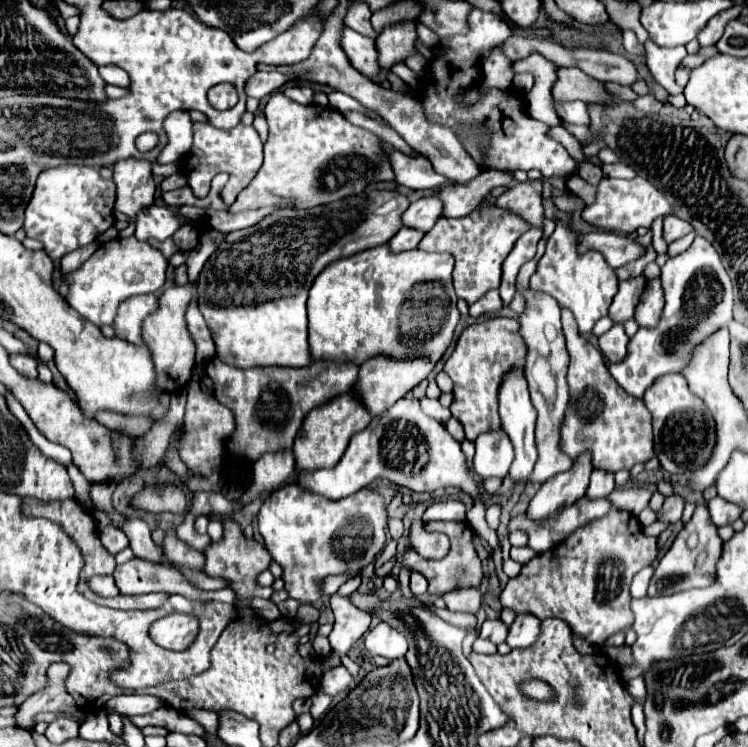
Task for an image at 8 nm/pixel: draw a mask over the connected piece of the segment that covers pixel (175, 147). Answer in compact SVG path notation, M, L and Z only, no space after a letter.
M174 110L164 120L164 130L168 136L168 144L158 154L158 164L172 164L178 162L180 156L190 150L192 142L192 120L186 110Z

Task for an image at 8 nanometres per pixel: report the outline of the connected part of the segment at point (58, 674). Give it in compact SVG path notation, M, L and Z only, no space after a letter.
M54 662L46 670L46 686L34 692L24 700L24 704L18 708L16 724L20 728L30 730L34 726L32 718L38 712L66 712L72 714L78 722L84 720L84 714L76 706L74 698L66 692L66 678L70 674L70 666L66 662Z

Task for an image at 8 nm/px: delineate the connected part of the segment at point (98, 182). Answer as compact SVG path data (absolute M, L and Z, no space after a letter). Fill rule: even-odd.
M76 164L56 166L38 176L36 188L24 212L23 228L30 238L44 244L44 250L52 260L60 260L64 254L92 244L114 224L114 200L114 182L104 180L96 168Z

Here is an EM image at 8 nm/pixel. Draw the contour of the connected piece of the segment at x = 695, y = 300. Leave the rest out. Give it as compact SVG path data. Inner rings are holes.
M696 236L686 252L668 258L668 264L662 266L660 280L666 306L658 328L640 328L628 344L626 358L618 364L610 364L610 374L614 380L634 398L642 398L644 390L658 376L680 372L688 362L694 346L732 320L732 282L720 262L718 252L706 238ZM702 270L708 272L710 280L704 280Z

